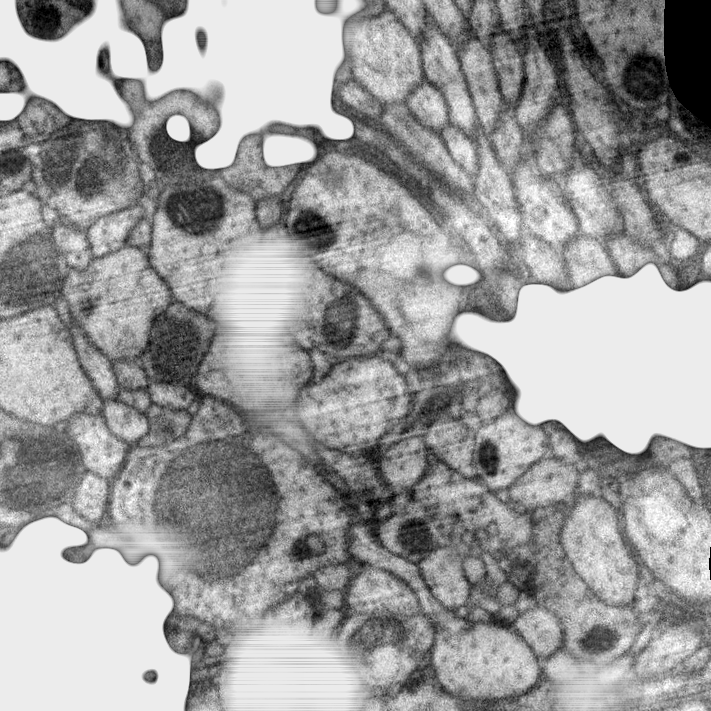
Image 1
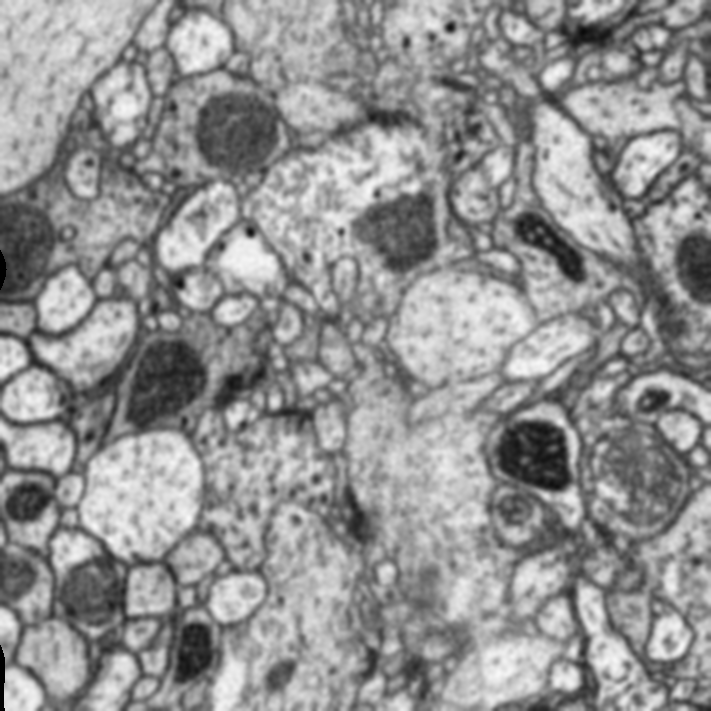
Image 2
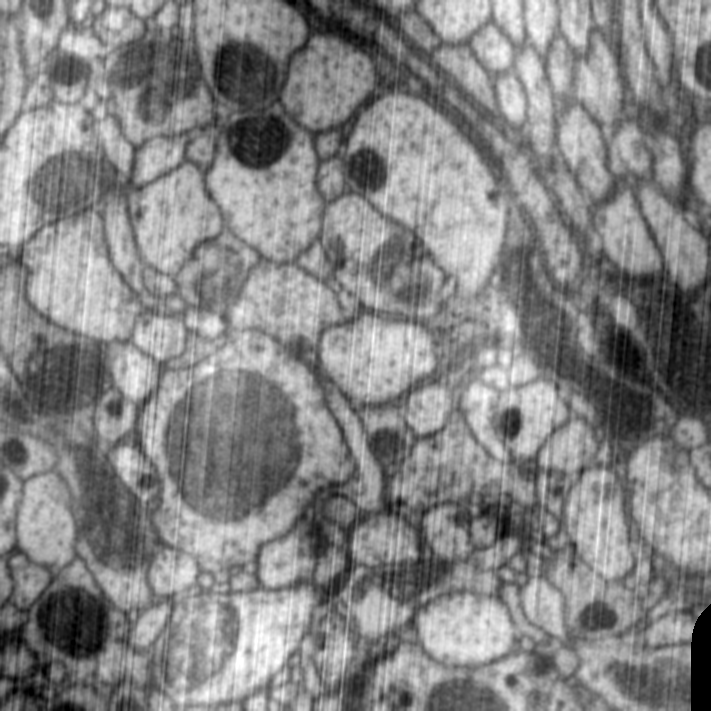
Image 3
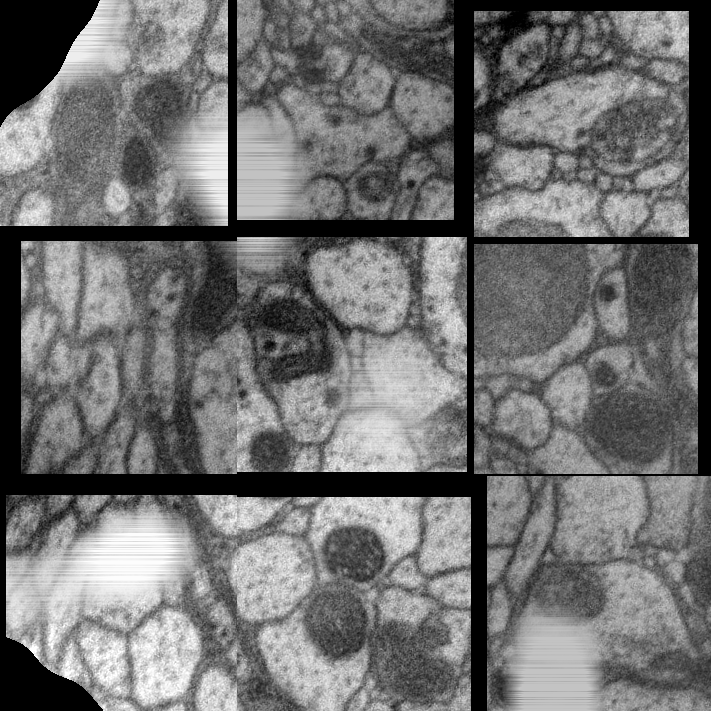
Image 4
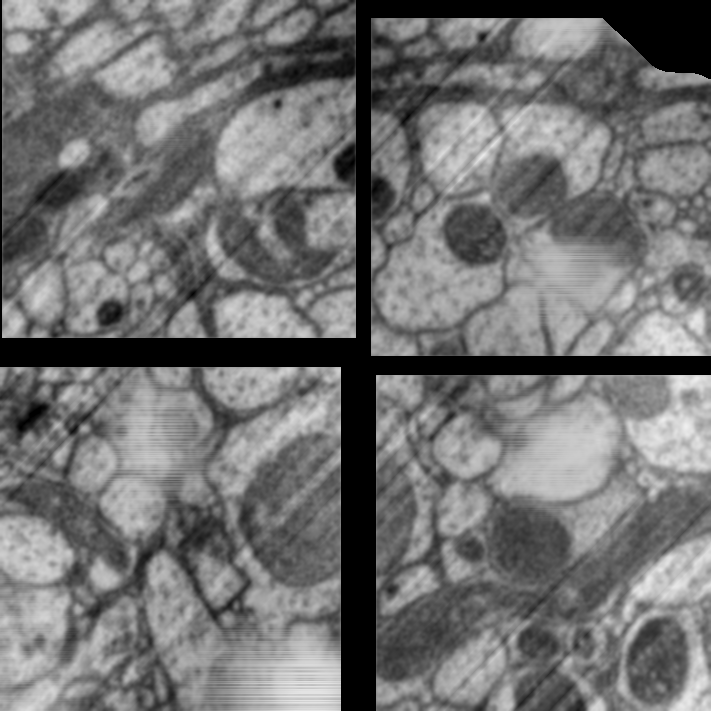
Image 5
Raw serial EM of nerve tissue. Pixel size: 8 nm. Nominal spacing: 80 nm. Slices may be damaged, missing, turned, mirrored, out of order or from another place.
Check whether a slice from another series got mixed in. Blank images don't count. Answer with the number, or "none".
2

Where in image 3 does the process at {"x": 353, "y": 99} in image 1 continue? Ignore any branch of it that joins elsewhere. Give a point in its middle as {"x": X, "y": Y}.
{"x": 417, "y": 30}

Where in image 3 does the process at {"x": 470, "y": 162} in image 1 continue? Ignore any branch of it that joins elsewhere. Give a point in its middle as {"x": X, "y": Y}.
{"x": 512, "y": 99}

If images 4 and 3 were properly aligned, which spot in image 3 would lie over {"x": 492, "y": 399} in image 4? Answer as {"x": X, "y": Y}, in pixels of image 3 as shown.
{"x": 200, "y": 333}

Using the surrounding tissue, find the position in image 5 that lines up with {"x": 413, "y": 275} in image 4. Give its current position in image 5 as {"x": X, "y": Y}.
{"x": 258, "y": 410}

